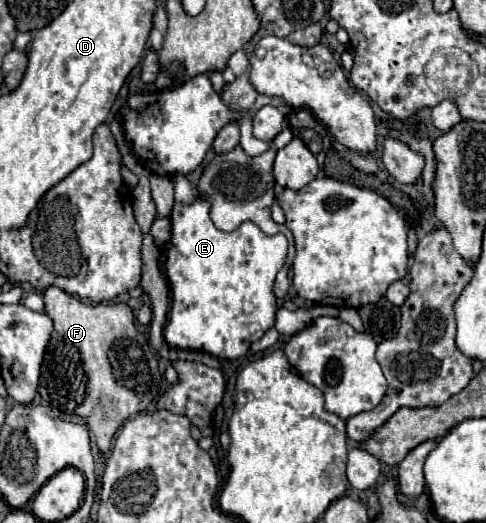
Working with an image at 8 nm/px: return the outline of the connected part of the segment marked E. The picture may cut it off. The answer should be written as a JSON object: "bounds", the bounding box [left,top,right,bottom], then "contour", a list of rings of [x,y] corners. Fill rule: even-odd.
{"bounds":[164,198,288,360],"contour":[[[196,198],[192,204],[184,206],[184,204],[174,204],[172,208],[172,214],[170,214],[170,220],[172,220],[172,236],[166,244],[166,276],[168,276],[168,282],[170,282],[170,288],[172,288],[172,308],[170,308],[170,318],[168,318],[168,324],[164,328],[164,340],[168,346],[174,346],[174,348],[182,348],[182,350],[200,350],[200,352],[206,352],[206,354],[212,354],[220,360],[234,360],[234,358],[240,358],[248,352],[252,340],[256,340],[260,334],[264,334],[268,328],[274,326],[274,316],[276,316],[276,296],[272,292],[272,284],[274,284],[274,278],[276,278],[276,272],[282,268],[282,264],[286,262],[286,254],[288,254],[288,240],[284,234],[276,234],[276,236],[266,236],[256,224],[252,222],[244,222],[240,228],[236,228],[234,232],[222,232],[214,226],[214,222],[210,220],[210,204],[206,204],[204,200]],[[250,324],[258,324],[260,326],[260,334],[252,334],[250,332]]]}

